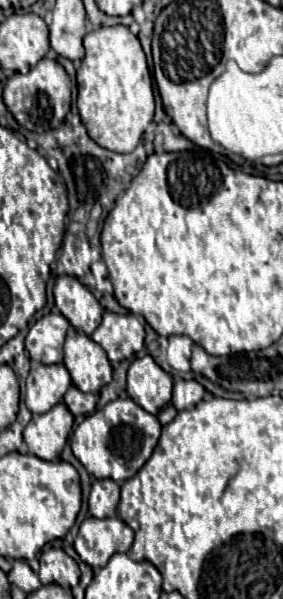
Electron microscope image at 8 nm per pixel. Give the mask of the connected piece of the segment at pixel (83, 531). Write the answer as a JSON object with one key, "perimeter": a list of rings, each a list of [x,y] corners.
{"perimeter":[[[87,517],[75,539],[75,551],[93,571],[107,565],[113,553],[127,553],[133,543],[133,531],[119,519]]]}

